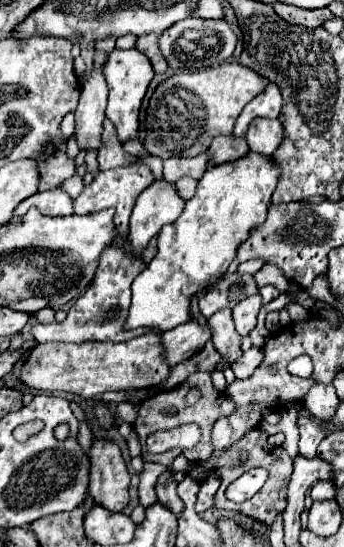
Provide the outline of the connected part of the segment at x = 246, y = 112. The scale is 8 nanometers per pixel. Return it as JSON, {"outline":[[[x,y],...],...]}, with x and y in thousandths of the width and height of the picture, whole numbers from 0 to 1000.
{"outline":[[[782,148],[770,166],[753,170],[741,181],[730,181],[730,188],[718,188],[718,196],[706,199],[706,207],[689,218],[689,229],[683,229],[677,243],[706,250],[718,232],[724,232],[724,225],[741,214],[788,214],[788,218],[799,218],[817,207],[817,192],[823,192],[823,181],[817,181],[811,155]]]}

